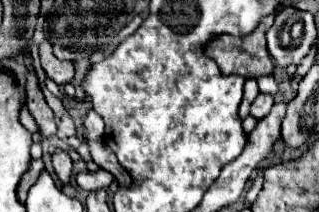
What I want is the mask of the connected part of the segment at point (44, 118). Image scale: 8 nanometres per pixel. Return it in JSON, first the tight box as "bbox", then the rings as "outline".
{"bbox":[25,67,57,137],"outline":[[[29,67],[29,75],[27,75],[27,85],[25,85],[25,89],[27,89],[27,107],[29,107],[33,119],[35,119],[37,127],[39,127],[39,133],[41,133],[43,137],[55,135],[57,127],[55,127],[53,111],[47,107],[47,103],[45,103],[45,99],[43,99],[43,93],[41,93],[41,89],[39,89],[39,85],[37,85],[37,77],[35,77],[35,73],[33,73],[31,67]]]}

